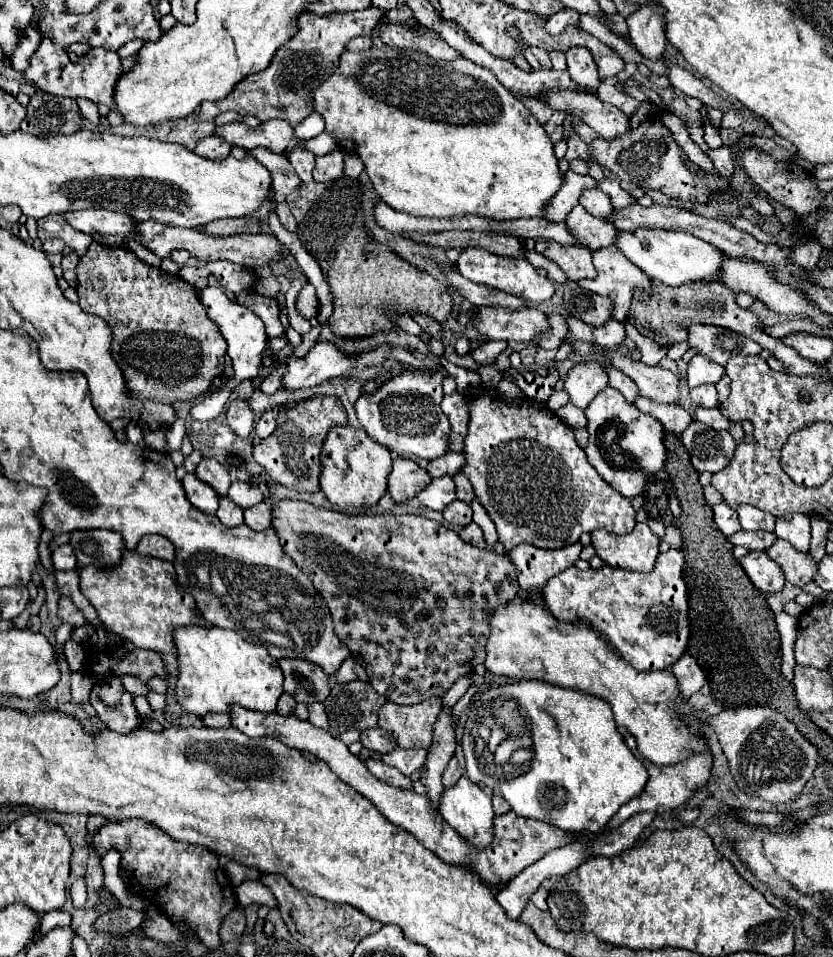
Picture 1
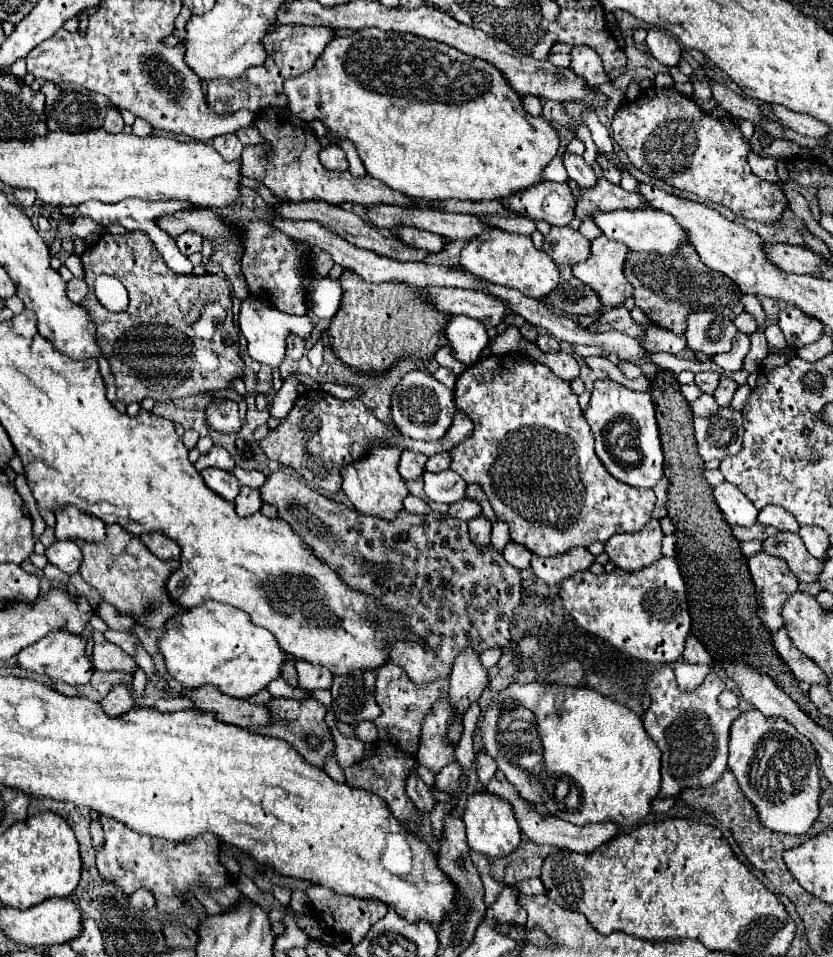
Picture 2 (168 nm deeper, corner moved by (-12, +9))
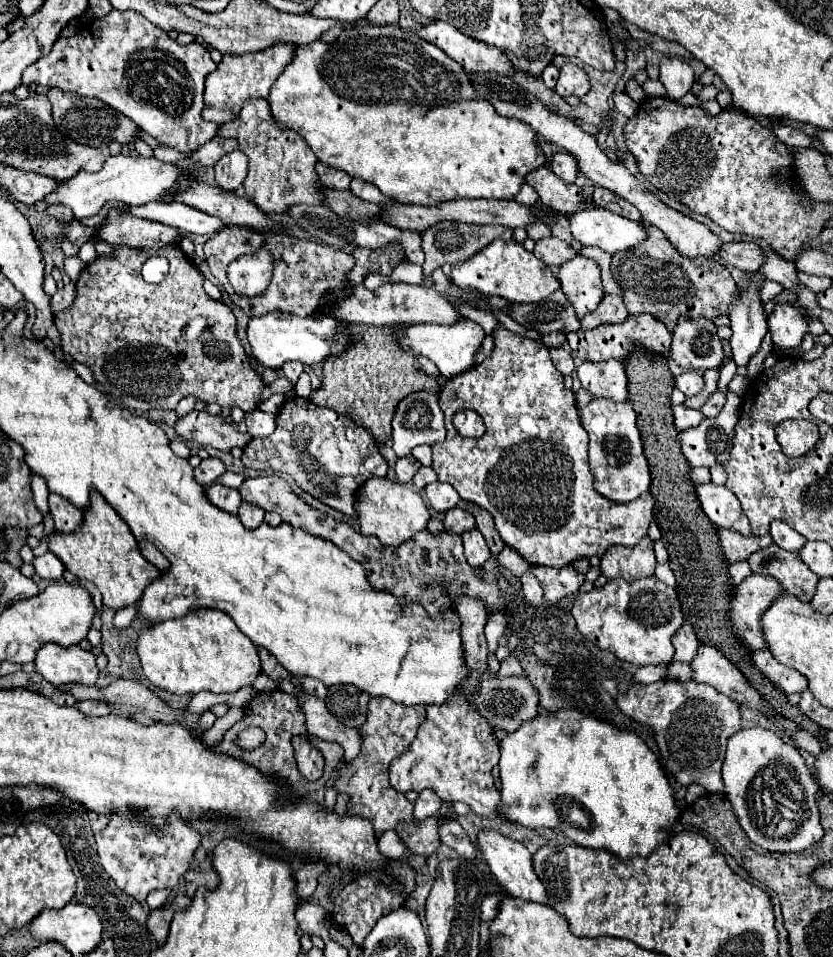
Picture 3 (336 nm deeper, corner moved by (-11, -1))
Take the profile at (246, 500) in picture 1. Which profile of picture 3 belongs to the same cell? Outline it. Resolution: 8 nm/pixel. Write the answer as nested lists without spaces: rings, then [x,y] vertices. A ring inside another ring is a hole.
[[[227,471],[227,473],[223,473],[223,475],[221,475],[221,479],[219,479],[219,481],[215,481],[215,483],[221,483],[221,485],[225,485],[225,487],[235,487],[235,489],[239,489],[243,481],[245,481],[245,477],[243,477],[243,475]]]

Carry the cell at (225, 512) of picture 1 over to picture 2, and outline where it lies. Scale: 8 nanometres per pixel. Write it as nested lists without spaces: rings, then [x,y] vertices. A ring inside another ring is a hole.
[[[240,487],[240,493],[238,493],[234,505],[236,505],[236,513],[238,513],[240,517],[254,515],[254,513],[260,511],[260,507],[262,507],[260,491],[258,491],[258,489],[250,489],[250,487]]]

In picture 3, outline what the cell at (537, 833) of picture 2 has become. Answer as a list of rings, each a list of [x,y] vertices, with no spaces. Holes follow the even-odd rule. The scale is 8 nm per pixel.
[[[453,695],[443,705],[427,705],[427,717],[417,729],[413,743],[391,761],[391,785],[397,791],[431,789],[441,801],[467,803],[479,817],[497,817],[499,791],[493,785],[491,769],[499,761],[499,739],[487,719],[483,719],[469,703]]]

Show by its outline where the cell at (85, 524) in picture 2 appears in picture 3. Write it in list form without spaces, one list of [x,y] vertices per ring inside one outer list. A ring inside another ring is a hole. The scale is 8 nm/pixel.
[[[49,493],[49,511],[53,515],[55,527],[61,533],[71,533],[71,529],[79,527],[79,523],[83,521],[81,511],[73,503],[69,503],[65,497],[57,495],[57,493]]]

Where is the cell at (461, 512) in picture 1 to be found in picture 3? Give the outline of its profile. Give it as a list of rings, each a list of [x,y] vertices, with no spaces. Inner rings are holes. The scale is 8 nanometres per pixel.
[[[453,507],[453,509],[449,509],[445,513],[443,525],[445,525],[445,531],[449,531],[453,535],[461,535],[461,533],[471,531],[475,527],[475,519],[473,519],[473,515],[469,511]]]

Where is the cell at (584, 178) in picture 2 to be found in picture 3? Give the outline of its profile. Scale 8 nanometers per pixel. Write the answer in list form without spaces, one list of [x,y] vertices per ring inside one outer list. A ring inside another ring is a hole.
[[[553,153],[553,159],[551,159],[551,171],[567,181],[567,183],[573,183],[575,177],[577,177],[577,167],[575,167],[575,159],[569,155],[569,153]]]

